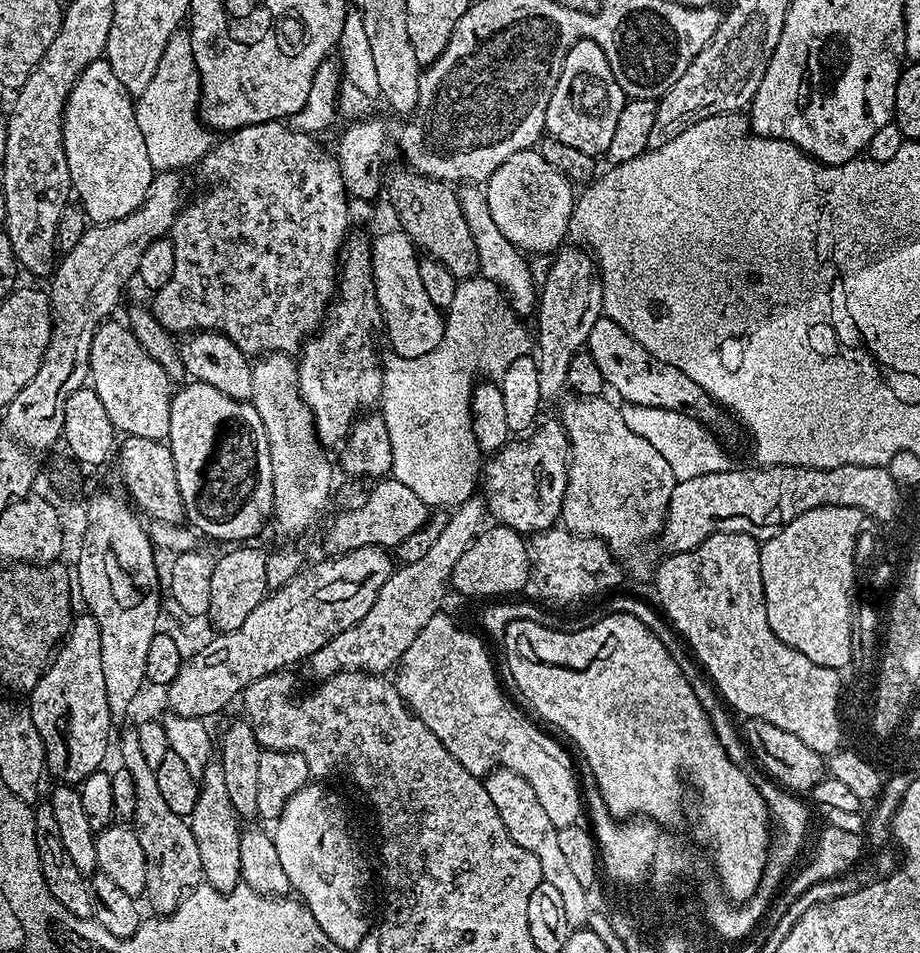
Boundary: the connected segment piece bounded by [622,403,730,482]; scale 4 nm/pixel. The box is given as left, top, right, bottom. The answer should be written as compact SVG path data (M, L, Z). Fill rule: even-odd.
M625 403L622 408L626 426L634 434L644 436L662 458L666 458L670 470L674 470L677 482L686 478L698 478L702 474L718 474L729 467L730 461L724 457L724 448L715 440L713 433L705 425L689 422L688 416L674 410L662 410L654 406L638 406ZM680 424L685 424L684 432L676 432Z

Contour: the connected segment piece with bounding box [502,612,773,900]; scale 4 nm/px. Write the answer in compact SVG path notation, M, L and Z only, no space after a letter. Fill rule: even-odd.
M631 612L607 615L601 620L593 619L577 632L550 630L538 622L525 620L503 625L508 672L517 690L528 699L527 707L532 707L531 711L545 725L561 728L563 735L578 742L578 750L582 750L586 762L590 762L590 770L594 770L594 782L598 782L602 800L617 820L644 817L665 822L683 810L689 784L696 791L696 796L688 800L696 811L696 829L691 839L697 845L700 843L699 847L711 857L725 893L731 899L742 900L753 891L766 866L773 836L767 804L750 782L748 773L734 766L726 750L722 750L722 742L718 742L702 702L698 702L685 678L682 664L668 653L669 645L642 626Z

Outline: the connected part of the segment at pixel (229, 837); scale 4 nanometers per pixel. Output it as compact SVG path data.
M218 762L206 766L203 776L199 777L200 797L194 806L190 823L194 842L198 842L198 854L202 858L203 883L219 892L234 890L240 879L240 833L241 821L230 806L226 794L226 782L222 778L222 766Z

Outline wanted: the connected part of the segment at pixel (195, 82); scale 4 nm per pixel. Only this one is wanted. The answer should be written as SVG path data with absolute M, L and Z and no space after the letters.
M179 28L171 36L170 42L167 43L154 78L150 80L150 84L146 86L146 90L141 96L137 97L134 104L136 121L142 132L142 140L146 145L146 154L150 157L153 171L179 171L184 169L184 166L195 165L213 147L213 133L199 117L199 103L200 75L197 63L194 62L192 38L187 31Z

